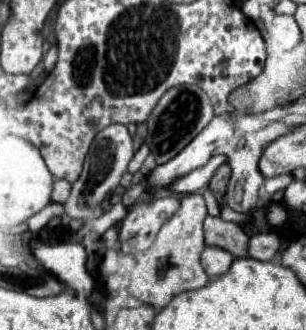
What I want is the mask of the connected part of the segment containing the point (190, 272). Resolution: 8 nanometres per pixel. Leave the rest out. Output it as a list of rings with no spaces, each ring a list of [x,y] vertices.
[[[193,192],[187,196],[181,196],[181,208],[163,224],[159,230],[153,246],[137,256],[137,264],[131,272],[131,294],[141,298],[143,302],[151,304],[157,310],[163,310],[171,298],[179,296],[181,292],[203,288],[211,282],[211,278],[205,274],[199,258],[205,250],[203,244],[203,220],[207,216],[203,194]]]

